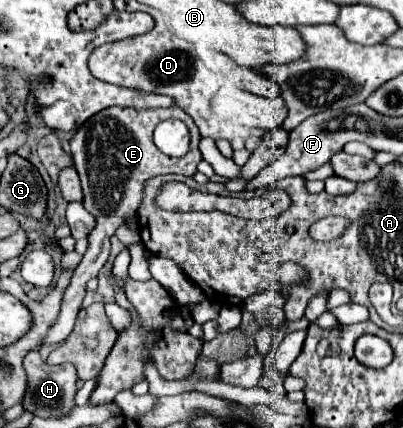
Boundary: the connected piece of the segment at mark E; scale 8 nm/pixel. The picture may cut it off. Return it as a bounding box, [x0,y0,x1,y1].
[42,105,202,345]

